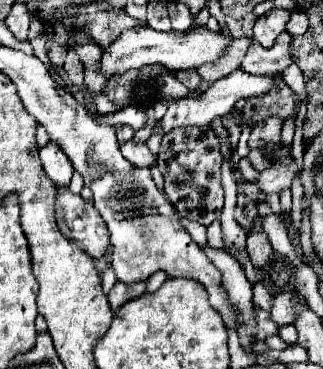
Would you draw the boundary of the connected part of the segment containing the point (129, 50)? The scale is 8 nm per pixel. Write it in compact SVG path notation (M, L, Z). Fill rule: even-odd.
M150 27L144 29L130 29L122 31L116 41L112 41L110 47L102 51L100 57L100 71L106 79L114 75L122 75L130 69L142 69L146 65L164 65L170 71L180 69L198 69L204 63L214 63L226 49L226 35L224 33L212 33L206 27L192 27L190 31L154 31Z

